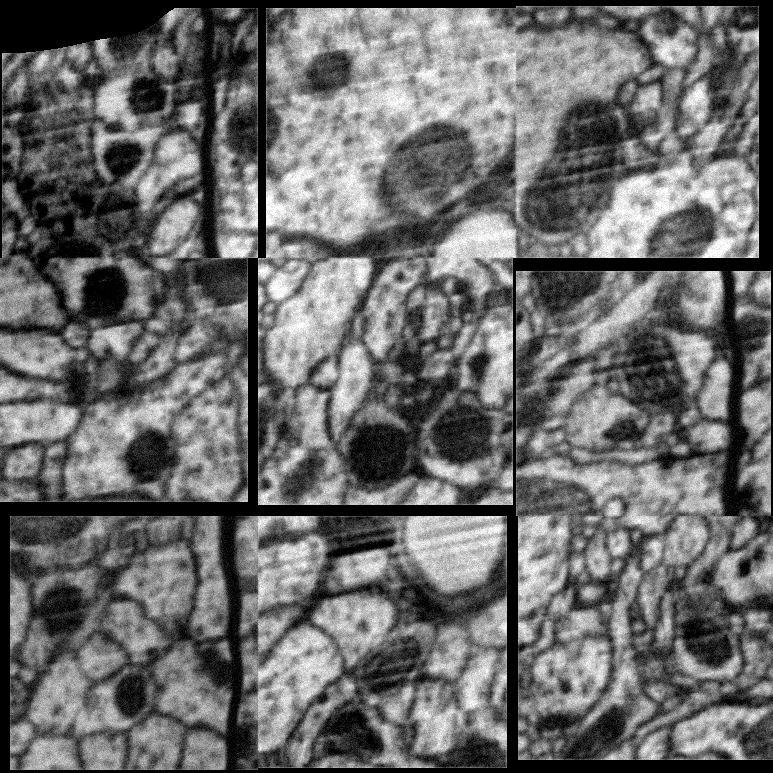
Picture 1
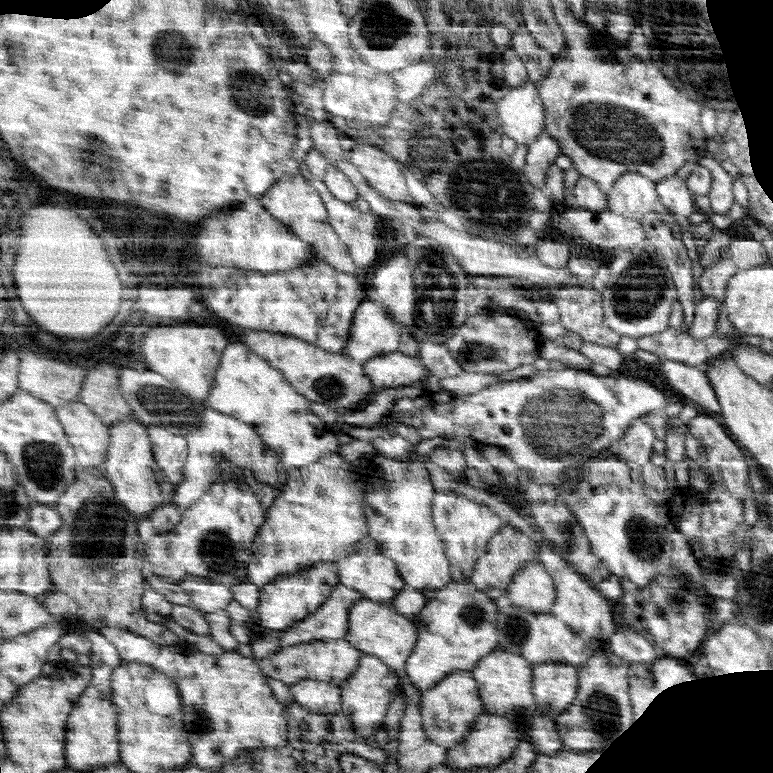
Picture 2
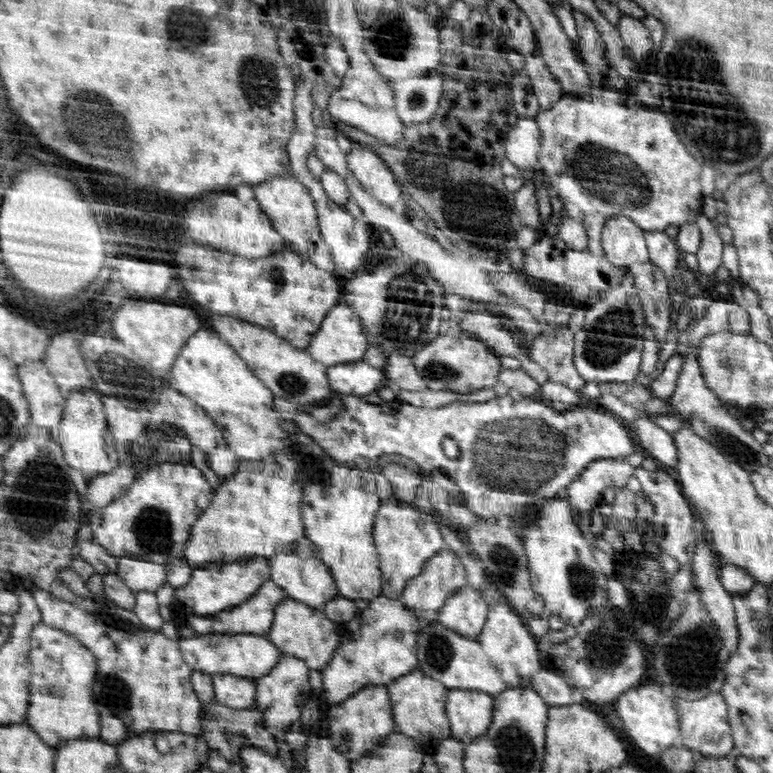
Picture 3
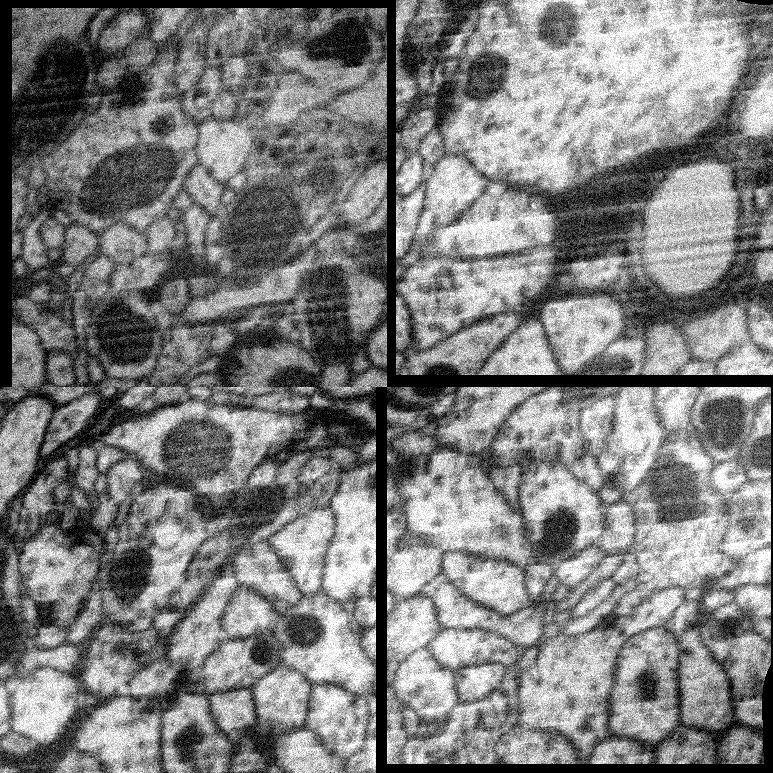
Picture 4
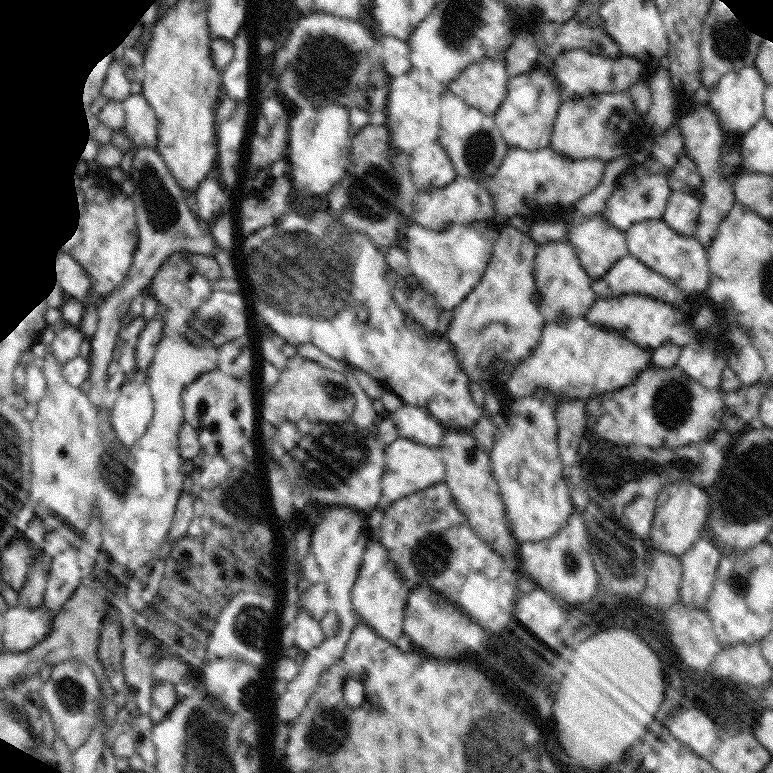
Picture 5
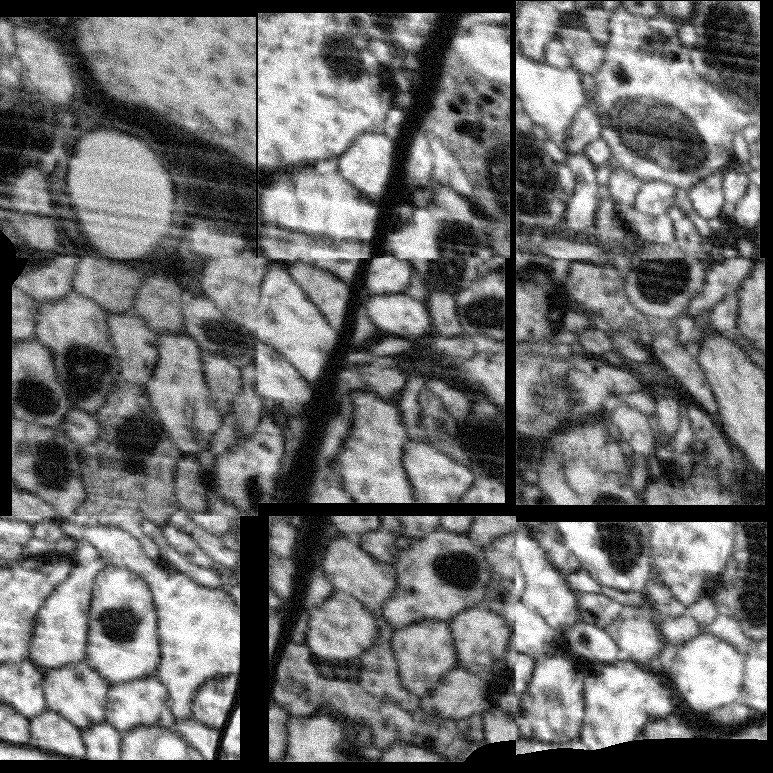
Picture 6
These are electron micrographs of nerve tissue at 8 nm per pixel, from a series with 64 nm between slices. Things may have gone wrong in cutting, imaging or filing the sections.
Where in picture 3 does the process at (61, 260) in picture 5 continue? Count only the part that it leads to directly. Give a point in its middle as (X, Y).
(721, 317)

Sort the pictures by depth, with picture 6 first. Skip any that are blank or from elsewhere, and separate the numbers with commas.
6, 4, 2, 3, 1, 5

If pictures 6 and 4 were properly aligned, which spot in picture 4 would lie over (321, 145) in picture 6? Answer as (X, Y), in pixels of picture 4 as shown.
(499, 167)

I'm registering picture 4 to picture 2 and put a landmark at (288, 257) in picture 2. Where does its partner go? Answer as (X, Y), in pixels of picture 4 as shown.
(468, 242)

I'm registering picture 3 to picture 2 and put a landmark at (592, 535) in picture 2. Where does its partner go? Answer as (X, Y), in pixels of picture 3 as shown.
(530, 571)

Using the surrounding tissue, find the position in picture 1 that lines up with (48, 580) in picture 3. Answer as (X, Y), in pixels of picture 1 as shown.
(214, 340)

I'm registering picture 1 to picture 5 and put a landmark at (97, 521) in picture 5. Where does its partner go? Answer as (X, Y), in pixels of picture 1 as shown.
(692, 181)

